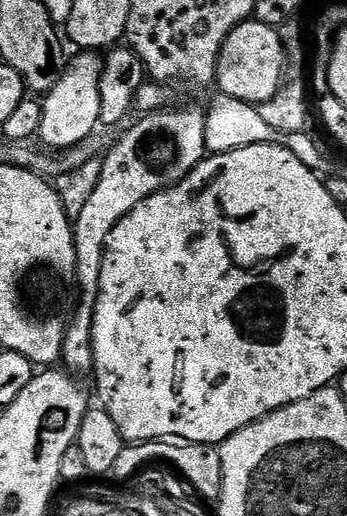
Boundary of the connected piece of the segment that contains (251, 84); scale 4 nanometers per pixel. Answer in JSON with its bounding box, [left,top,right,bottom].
[215,18,285,106]

